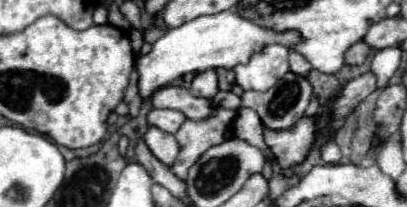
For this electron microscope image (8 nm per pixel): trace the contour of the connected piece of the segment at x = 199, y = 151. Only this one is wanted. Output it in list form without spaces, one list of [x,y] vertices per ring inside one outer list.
[[[216,106],[214,114],[210,118],[198,120],[184,120],[180,130],[176,132],[176,140],[180,144],[180,154],[170,166],[170,170],[180,178],[186,180],[188,168],[212,146],[220,144],[224,140],[224,134],[232,130],[236,112],[226,110],[222,106]]]

